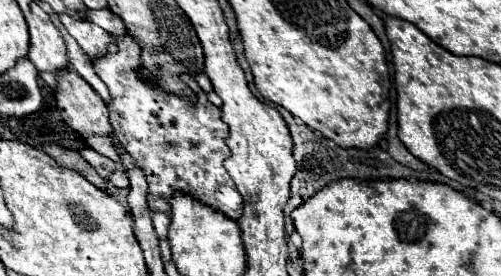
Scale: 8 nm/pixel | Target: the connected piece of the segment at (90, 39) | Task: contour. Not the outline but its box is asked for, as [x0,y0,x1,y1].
[60,16,116,62]

